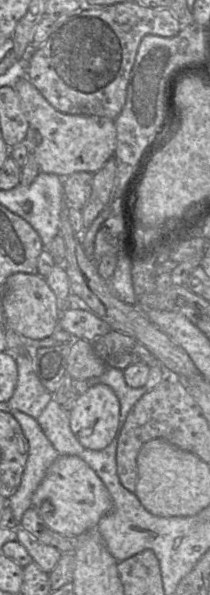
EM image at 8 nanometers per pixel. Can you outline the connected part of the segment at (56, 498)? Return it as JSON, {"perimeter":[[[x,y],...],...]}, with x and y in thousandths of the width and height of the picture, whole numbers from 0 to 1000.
{"perimeter":[[[281,765],[229,787],[152,832],[152,852],[181,854],[210,842],[252,849],[252,859],[200,866],[205,876],[252,892],[314,901],[371,901],[462,886],[476,872],[538,852],[533,835],[490,808],[395,771],[357,765]]]}

